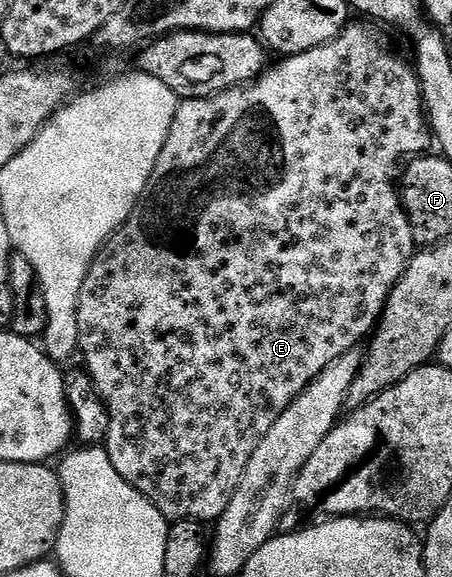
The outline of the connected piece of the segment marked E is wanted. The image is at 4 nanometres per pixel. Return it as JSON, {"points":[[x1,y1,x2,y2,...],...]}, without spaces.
{"points":[[349,23,344,26,343,31,337,37,330,39,330,43,322,43,322,47,295,53,293,57,284,57,277,60,280,61,277,65,276,62,269,64,268,68,255,81,247,85,242,85,237,89,225,89,222,93,215,93,213,97,193,97,181,100,177,104,172,126,166,135,166,143,154,163,154,171,150,171,150,179,146,183,146,187,136,197,136,206,130,211,130,215,125,219,123,225,105,241,96,258,92,260,86,279,82,283,82,291,78,299,78,323,76,324,78,339,76,344,79,356,84,356,83,368,92,378,92,382,96,384,96,394,102,398,104,406,108,409,108,430,104,436,102,447,110,455,110,463,114,463,114,471,118,471,118,475,122,475,122,479,126,479,126,483,130,483,130,487,134,487,142,495,146,495,146,499,150,499,150,503,154,503,154,507,158,507,158,511,162,511,162,515,173,522,189,520,215,523,219,521,220,516,224,513,224,508,228,506,228,498,231,497,236,484,240,482,240,476,254,451,254,447,264,438,266,431,276,422,278,415,290,405,293,398,297,397,321,370,329,366,334,359,349,354,360,340,363,342,369,336,370,331,375,330,380,314,384,312,384,305,388,302,388,296,392,294,396,280,403,275,404,268,408,265,408,258,414,252,412,232,408,226,408,217,405,216,400,203,399,194,394,191,380,193,380,185,387,183,388,176,391,175,392,168,396,164,399,166,405,159,423,154,427,150,424,148,427,147,428,141,430,145,430,133,426,128,424,99,420,95,420,81,416,77,415,68,409,62,407,65,402,58,395,57,388,50,388,45,380,38,380,33,376,30,379,28,375,24,364,24,368,25]]}

